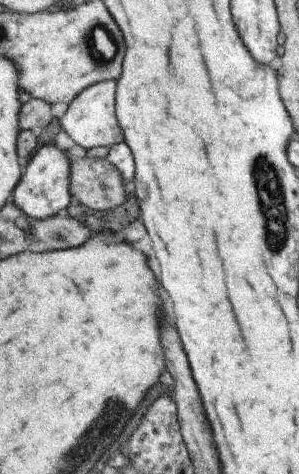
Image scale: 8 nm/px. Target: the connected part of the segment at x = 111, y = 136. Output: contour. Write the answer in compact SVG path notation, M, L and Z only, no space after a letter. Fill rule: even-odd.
M105 80L91 84L88 88L80 91L68 104L67 110L58 119L58 125L69 137L86 150L97 147L123 142L119 125L114 114L115 81Z

